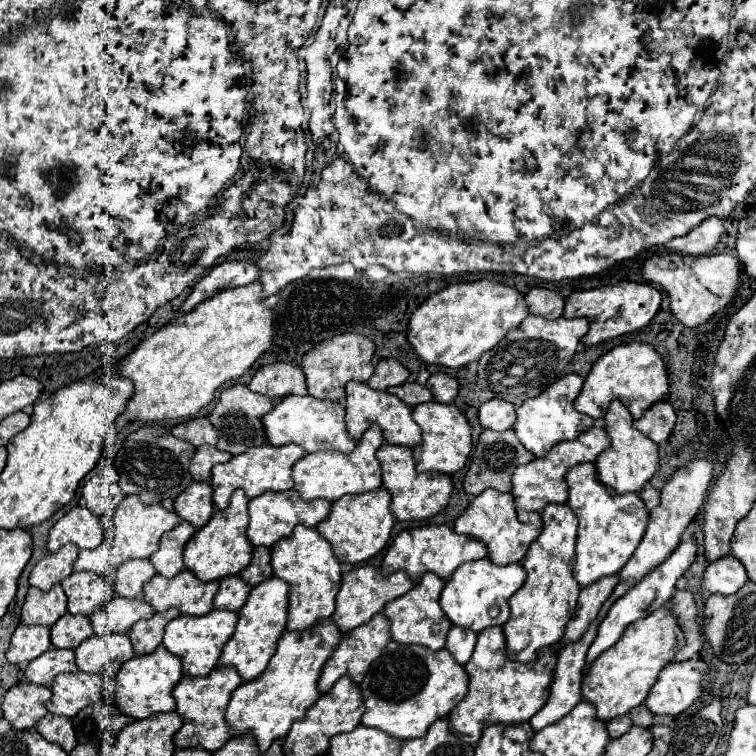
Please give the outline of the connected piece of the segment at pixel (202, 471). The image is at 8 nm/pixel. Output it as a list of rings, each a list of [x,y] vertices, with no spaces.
[[[204,444],[196,450],[194,458],[192,458],[192,464],[190,464],[190,472],[192,472],[192,478],[196,482],[208,482],[212,478],[212,466],[216,464],[222,464],[222,462],[228,462],[232,458],[232,454],[228,452],[222,452],[218,450],[216,446],[210,446],[210,444]]]

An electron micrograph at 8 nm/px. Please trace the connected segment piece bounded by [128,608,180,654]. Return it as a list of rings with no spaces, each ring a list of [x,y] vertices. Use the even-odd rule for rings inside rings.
[[[170,608],[166,612],[156,612],[152,618],[148,620],[138,620],[132,630],[130,630],[130,640],[134,646],[136,654],[150,654],[156,650],[158,644],[162,644],[162,636],[164,636],[164,628],[170,620],[174,620],[176,616],[180,616],[180,612],[176,608]]]

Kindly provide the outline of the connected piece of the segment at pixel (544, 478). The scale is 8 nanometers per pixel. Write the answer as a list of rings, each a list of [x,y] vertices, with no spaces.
[[[592,426],[590,430],[582,432],[576,440],[560,442],[546,456],[516,468],[512,482],[514,482],[514,500],[516,500],[518,518],[524,522],[528,520],[528,512],[542,512],[546,504],[566,502],[568,500],[568,484],[566,484],[568,470],[582,462],[594,462],[598,454],[608,448],[608,444],[610,444],[608,432],[602,426]]]

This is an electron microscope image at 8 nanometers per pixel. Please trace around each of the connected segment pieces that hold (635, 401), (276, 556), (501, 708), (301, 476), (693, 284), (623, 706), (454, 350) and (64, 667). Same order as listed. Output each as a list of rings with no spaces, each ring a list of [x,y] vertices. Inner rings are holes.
[[[630,342],[630,344],[616,346],[614,350],[610,350],[608,354],[600,356],[594,362],[582,392],[574,400],[574,408],[582,414],[588,414],[594,420],[600,420],[604,418],[608,404],[616,398],[630,410],[634,420],[638,420],[652,404],[660,402],[668,394],[668,388],[670,388],[670,378],[668,378],[666,364],[662,356],[654,350],[654,346]]]
[[[298,526],[294,532],[272,546],[274,576],[290,584],[288,630],[306,630],[320,618],[330,618],[334,612],[334,598],[342,582],[342,564],[332,552],[332,546],[312,526]]]
[[[500,626],[486,628],[484,632],[480,632],[474,654],[464,666],[470,676],[468,694],[448,714],[452,730],[462,734],[464,742],[476,744],[480,740],[484,726],[522,724],[530,720],[548,700],[550,684],[552,684],[554,668],[556,668],[556,658],[558,658],[558,652],[552,646],[546,646],[538,652],[538,658],[534,662],[518,664],[510,660],[506,654],[506,638]]]
[[[372,424],[350,454],[334,452],[334,450],[306,454],[302,460],[294,464],[294,472],[292,472],[294,490],[298,490],[304,500],[326,498],[330,502],[342,498],[344,494],[360,494],[360,492],[378,490],[382,486],[382,468],[376,458],[376,450],[380,448],[382,442],[384,442],[382,430],[376,424]]]
[[[676,252],[654,254],[644,262],[642,274],[648,282],[662,286],[670,296],[670,310],[684,326],[700,326],[708,322],[716,312],[720,312],[736,294],[742,268],[738,258],[730,254],[710,254],[710,256],[686,256]]]
[[[662,606],[642,620],[628,624],[622,638],[612,648],[608,648],[608,652],[602,652],[586,672],[582,682],[584,700],[596,706],[598,718],[602,718],[604,722],[628,714],[648,698],[656,676],[664,670],[664,666],[674,662],[674,656],[684,646],[684,642],[686,640],[684,632],[680,630],[678,618],[668,610],[668,606]]]
[[[496,280],[458,282],[428,296],[416,308],[408,324],[408,340],[420,360],[446,368],[462,368],[468,362],[480,360],[494,344],[498,344],[510,330],[518,328],[530,314],[524,294],[514,286]]]
[[[50,648],[48,652],[44,652],[42,656],[38,656],[36,660],[32,660],[26,670],[24,676],[30,684],[42,684],[42,686],[50,686],[52,680],[62,674],[62,672],[76,672],[76,658],[72,650],[56,650]]]

